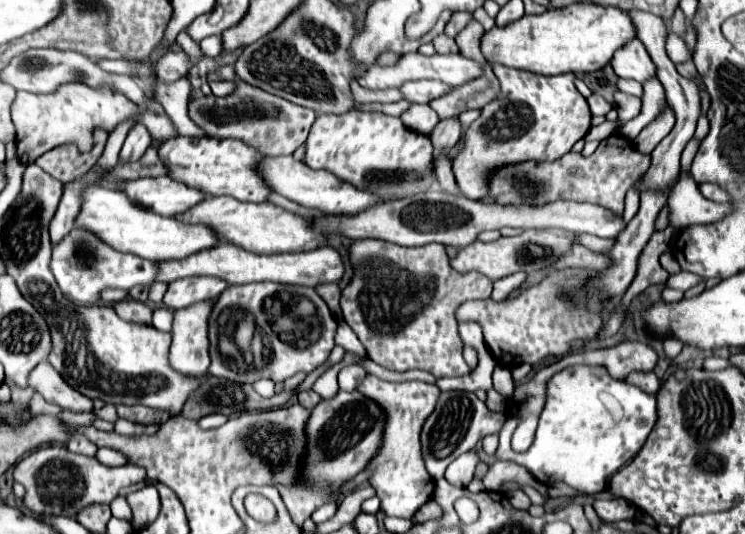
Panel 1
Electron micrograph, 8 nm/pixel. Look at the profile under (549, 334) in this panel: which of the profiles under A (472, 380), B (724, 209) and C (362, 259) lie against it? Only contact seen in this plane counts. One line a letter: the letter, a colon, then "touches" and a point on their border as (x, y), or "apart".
A: touches (493, 357)
B: touches (671, 190)
C: touches (465, 302)

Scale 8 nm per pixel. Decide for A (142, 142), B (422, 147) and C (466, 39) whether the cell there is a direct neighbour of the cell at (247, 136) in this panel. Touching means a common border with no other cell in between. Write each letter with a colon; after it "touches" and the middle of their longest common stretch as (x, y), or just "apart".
A: apart
B: touches (310, 129)
C: apart

